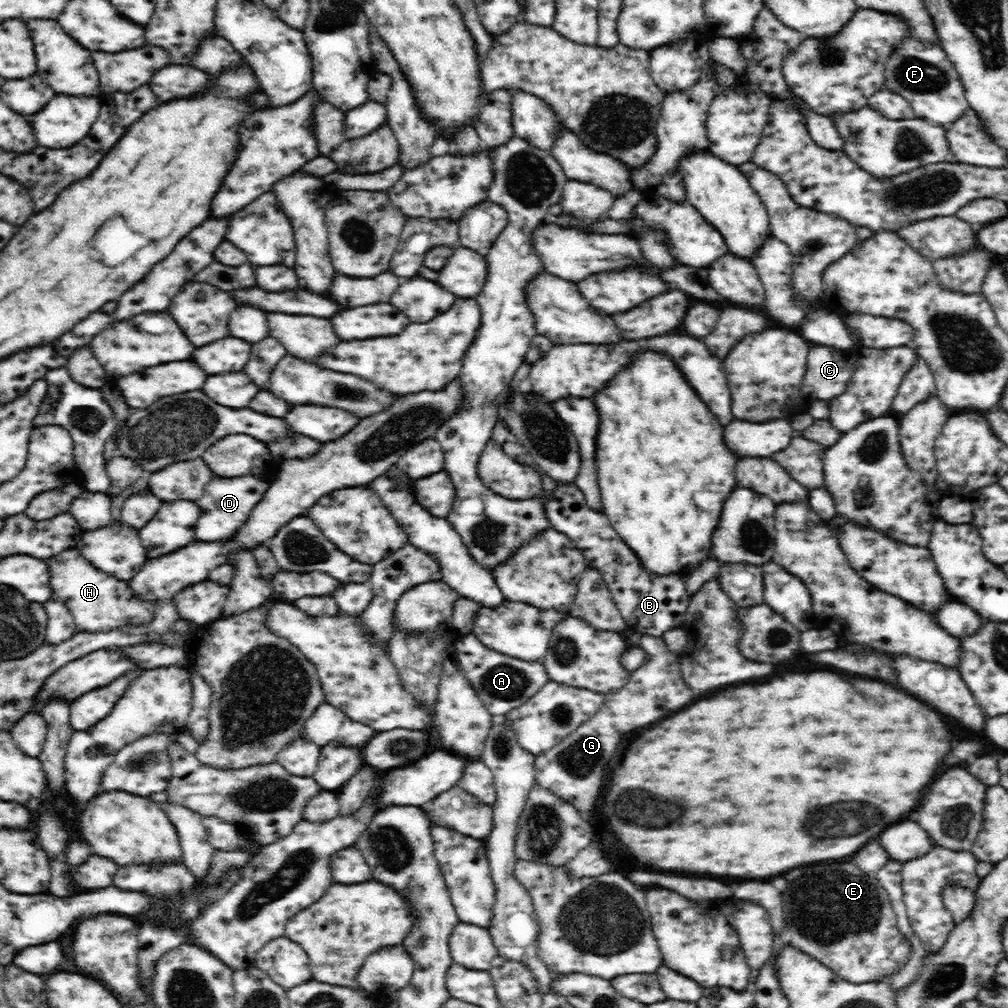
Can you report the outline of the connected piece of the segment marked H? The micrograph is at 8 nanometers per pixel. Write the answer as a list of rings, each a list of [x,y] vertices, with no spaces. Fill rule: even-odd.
[[[64,550],[62,554],[48,558],[50,585],[54,600],[66,605],[72,614],[76,629],[80,632],[106,632],[120,627],[149,625],[154,620],[158,606],[168,603],[164,600],[141,600],[133,596],[130,582],[117,580],[98,568],[92,567],[76,550]]]

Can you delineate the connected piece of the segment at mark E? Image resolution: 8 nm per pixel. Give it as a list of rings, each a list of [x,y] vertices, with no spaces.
[[[848,862],[808,864],[790,870],[784,876],[784,880],[794,880],[794,886],[788,884],[782,888],[786,913],[785,929],[780,937],[784,942],[816,957],[816,960],[840,974],[844,980],[856,984],[883,980],[905,965],[911,948],[909,942],[900,934],[888,893],[879,880],[868,876],[868,873],[860,870],[858,866]]]

